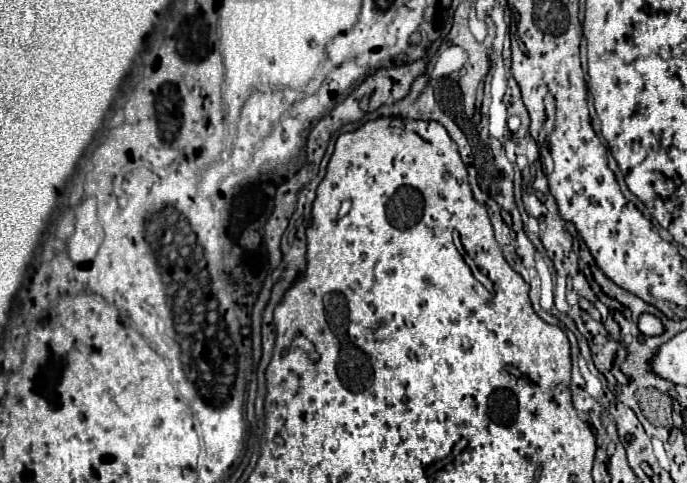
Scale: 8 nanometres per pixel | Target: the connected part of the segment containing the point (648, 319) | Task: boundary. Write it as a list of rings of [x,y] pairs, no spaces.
[[[647,312],[639,316],[637,328],[639,328],[639,332],[643,336],[659,336],[659,334],[663,334],[663,322],[657,316],[647,314]]]

